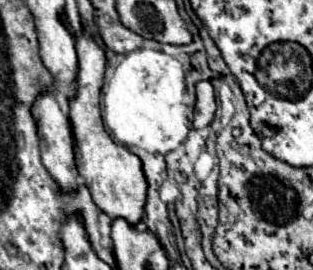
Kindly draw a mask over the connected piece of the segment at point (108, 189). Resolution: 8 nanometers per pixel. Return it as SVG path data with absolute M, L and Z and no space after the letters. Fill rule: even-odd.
M82 34L76 38L78 50L78 94L70 100L70 122L74 132L74 152L76 152L76 166L84 184L88 186L94 204L100 212L108 214L112 220L124 218L130 226L136 226L144 218L146 206L146 192L148 182L142 170L142 160L132 154L126 146L112 142L108 132L104 130L100 118L100 88L104 78L104 50L94 42L92 36Z

